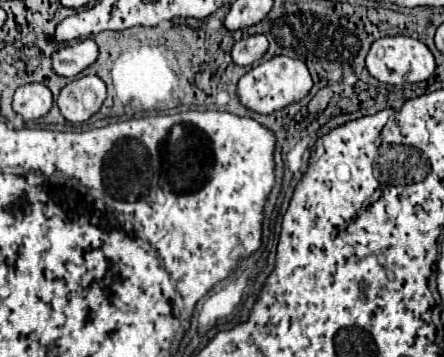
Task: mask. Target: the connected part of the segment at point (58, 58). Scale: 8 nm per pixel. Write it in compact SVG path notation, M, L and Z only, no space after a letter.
M94 39L74 41L74 45L64 45L52 55L52 67L62 77L76 77L86 67L98 59L98 45Z

